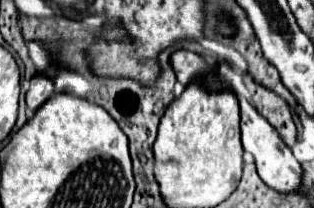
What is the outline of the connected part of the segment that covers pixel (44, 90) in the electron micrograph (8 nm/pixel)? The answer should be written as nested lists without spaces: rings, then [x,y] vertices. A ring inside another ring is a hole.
[[[36,73],[30,79],[30,89],[26,93],[26,105],[36,111],[54,93],[54,81],[46,73]]]

